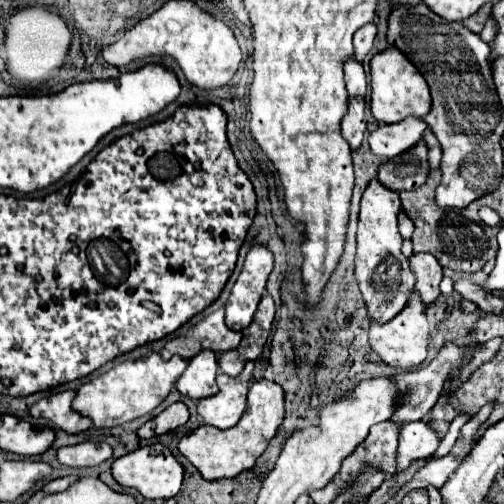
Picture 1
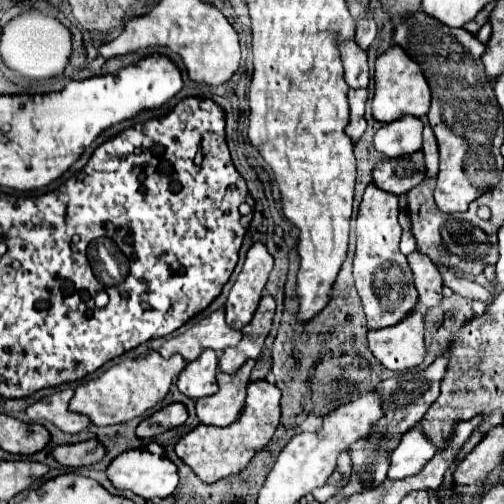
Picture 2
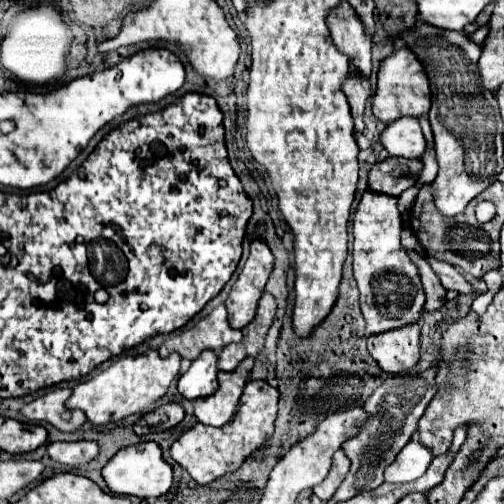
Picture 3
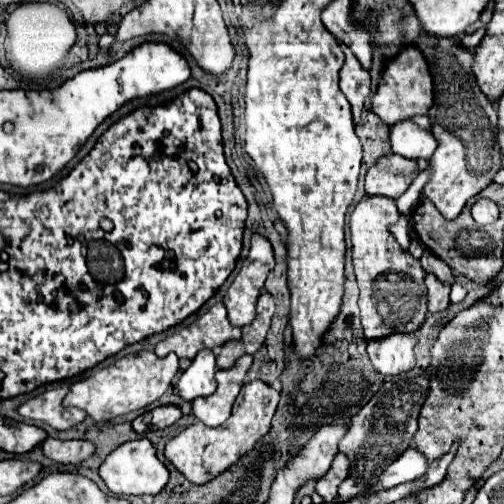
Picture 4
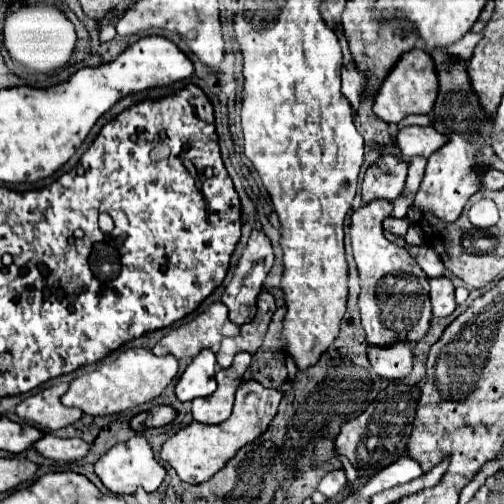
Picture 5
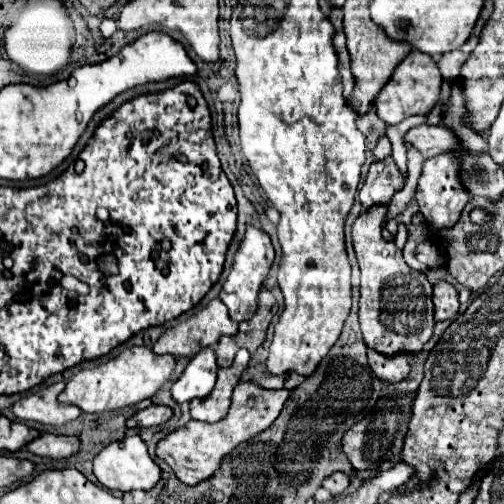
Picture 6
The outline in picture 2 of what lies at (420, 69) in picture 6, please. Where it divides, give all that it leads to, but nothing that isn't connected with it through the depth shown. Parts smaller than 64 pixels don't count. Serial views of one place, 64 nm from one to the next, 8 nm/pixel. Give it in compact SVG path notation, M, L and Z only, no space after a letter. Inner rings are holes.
M390 46L384 54L376 58L376 74L374 74L374 98L372 98L372 114L378 122L394 122L406 114L426 116L430 108L430 88L420 70L420 66L404 52L400 46Z

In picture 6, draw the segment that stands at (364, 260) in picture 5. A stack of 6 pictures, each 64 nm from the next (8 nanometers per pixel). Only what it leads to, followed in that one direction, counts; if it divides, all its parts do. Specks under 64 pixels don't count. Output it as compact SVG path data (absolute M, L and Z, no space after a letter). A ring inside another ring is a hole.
M376 204L376 208L368 208L368 212L358 214L358 218L352 224L352 244L354 252L360 264L362 272L362 286L360 286L360 330L364 336L366 346L386 354L394 356L398 352L418 352L422 346L430 340L432 328L434 328L434 308L432 308L432 284L428 282L426 274L420 270L412 270L402 256L402 250L388 242L382 236L384 218L386 218L388 206Z

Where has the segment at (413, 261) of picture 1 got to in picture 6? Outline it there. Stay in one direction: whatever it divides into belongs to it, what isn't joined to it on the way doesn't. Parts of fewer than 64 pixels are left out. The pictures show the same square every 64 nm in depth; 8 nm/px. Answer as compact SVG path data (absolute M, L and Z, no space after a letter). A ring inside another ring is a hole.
M438 280L434 284L432 300L434 300L434 318L436 320L448 320L448 318L456 316L458 306L460 306L458 290L450 282Z

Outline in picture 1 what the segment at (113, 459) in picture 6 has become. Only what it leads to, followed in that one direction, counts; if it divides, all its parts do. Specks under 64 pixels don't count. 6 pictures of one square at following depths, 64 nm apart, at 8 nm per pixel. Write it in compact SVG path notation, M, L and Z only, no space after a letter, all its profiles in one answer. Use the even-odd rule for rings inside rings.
M156 442L114 460L112 476L116 478L118 484L136 488L148 500L156 500L156 498L166 500L166 498L174 498L180 492L180 486L184 480L184 466L174 458L174 454L166 446Z

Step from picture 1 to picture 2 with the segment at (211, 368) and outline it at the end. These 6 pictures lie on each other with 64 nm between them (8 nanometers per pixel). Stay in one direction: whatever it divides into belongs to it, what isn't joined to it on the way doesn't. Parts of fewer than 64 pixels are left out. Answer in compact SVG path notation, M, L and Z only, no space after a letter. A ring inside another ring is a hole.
M204 350L196 362L188 362L186 368L180 372L178 376L178 390L188 396L188 394L196 394L196 396L188 396L192 400L198 400L202 396L212 396L218 392L218 384L216 384L216 370L218 370L218 358L216 352L212 350Z

